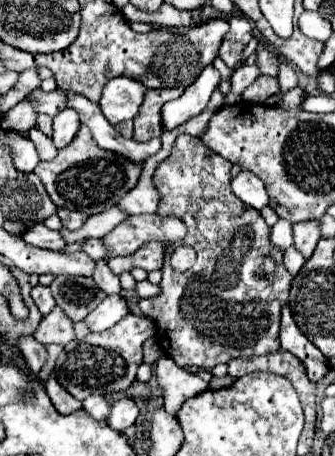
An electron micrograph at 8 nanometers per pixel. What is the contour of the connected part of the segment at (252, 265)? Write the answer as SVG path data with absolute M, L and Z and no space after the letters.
M179 135L171 155L155 169L153 181L161 195L157 213L181 217L189 229L183 245L191 245L197 251L195 265L185 273L177 273L169 263L165 263L159 297L139 299L139 309L157 325L159 345L165 355L179 367L213 369L215 365L227 363L235 357L267 355L281 349L281 309L287 305L293 277L283 265L283 251L271 243L271 227L265 223L261 213L233 195L231 163L209 151L201 139Z

